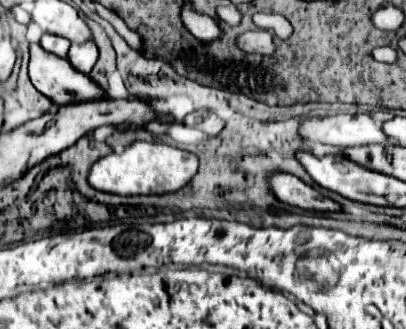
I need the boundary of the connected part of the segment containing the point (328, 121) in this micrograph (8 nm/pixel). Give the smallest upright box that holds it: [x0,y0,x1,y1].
[298,114,388,148]

